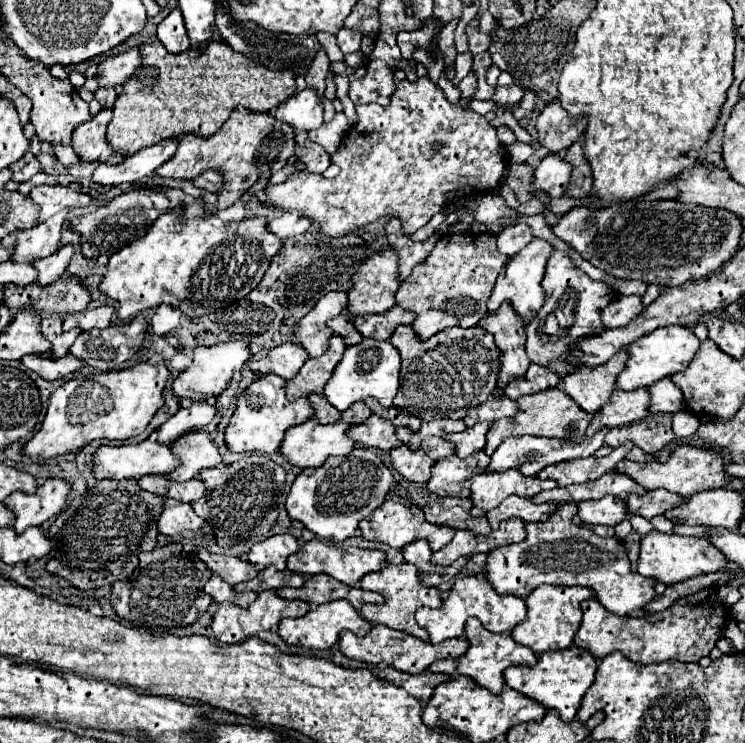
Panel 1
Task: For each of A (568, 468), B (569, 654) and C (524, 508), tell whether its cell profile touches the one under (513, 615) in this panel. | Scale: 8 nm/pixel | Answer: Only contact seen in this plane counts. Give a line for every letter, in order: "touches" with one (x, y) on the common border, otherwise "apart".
A: apart
B: apart
C: apart

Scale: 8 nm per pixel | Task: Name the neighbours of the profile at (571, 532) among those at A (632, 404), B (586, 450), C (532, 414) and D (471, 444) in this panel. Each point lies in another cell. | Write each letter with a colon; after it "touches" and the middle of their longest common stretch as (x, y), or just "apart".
A: apart
B: apart
C: apart
D: apart

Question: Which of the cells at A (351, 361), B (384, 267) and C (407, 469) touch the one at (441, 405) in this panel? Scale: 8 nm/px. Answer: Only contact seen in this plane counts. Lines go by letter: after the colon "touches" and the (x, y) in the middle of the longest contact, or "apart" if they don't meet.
A: touches (399, 369)
B: apart
C: apart

